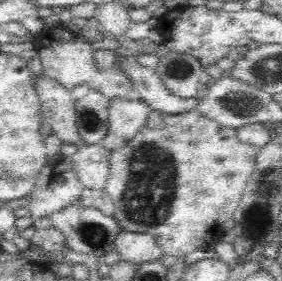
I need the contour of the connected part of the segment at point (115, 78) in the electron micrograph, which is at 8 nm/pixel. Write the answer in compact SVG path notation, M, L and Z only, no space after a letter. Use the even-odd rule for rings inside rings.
M65 24L45 26L36 35L36 55L41 60L43 74L47 78L56 80L69 91L73 91L73 88L77 84L87 84L89 88L103 92L110 100L113 100L115 96L128 96L128 98L139 99L139 96L137 96L137 93L133 91L132 86L129 84L123 70L119 70L116 66L113 66L107 71L101 71L95 68L93 60L93 52L95 50L92 48L90 41L75 36Z

